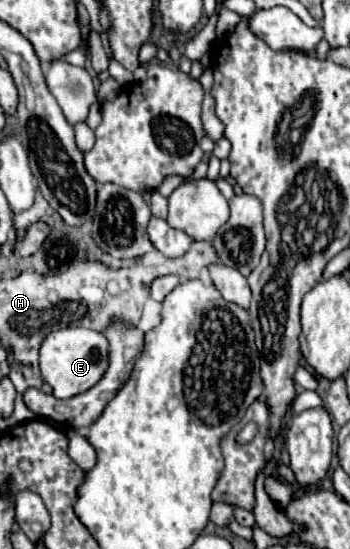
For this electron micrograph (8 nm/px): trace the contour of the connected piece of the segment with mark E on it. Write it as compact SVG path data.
M83 327L53 331L41 343L39 369L45 383L53 387L53 395L57 399L69 399L73 395L79 395L91 389L107 371L107 339L99 331Z

